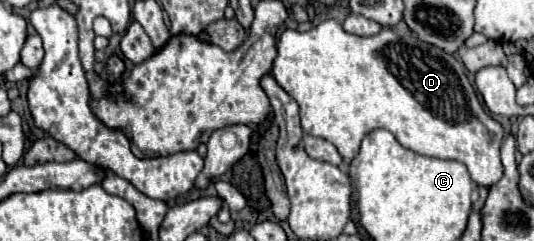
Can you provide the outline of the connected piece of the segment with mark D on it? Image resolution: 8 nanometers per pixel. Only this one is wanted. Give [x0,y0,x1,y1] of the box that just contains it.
[274,18,504,188]

